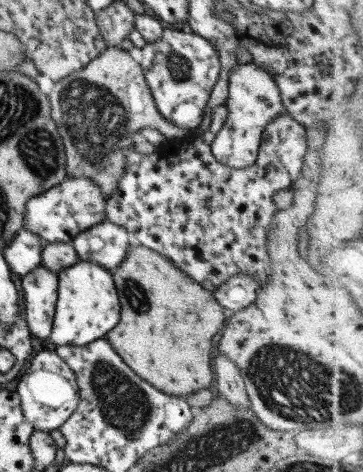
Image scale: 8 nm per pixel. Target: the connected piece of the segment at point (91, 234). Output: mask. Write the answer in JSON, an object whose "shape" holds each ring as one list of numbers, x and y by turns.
{"shape":[[103,220,76,233,69,243,75,249,78,260,89,260,113,270,126,257,127,249,133,245,131,242,125,228]]}

